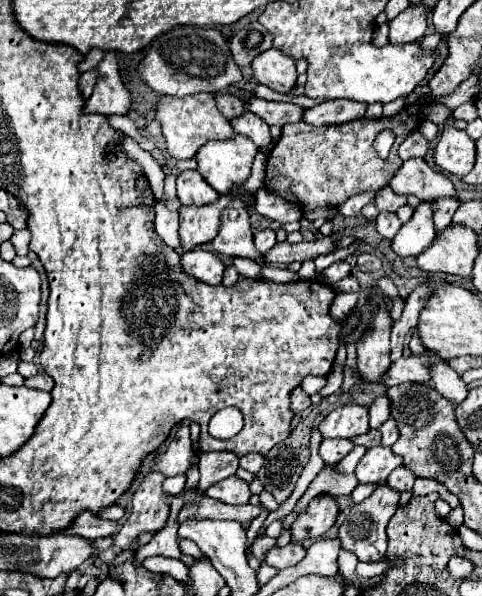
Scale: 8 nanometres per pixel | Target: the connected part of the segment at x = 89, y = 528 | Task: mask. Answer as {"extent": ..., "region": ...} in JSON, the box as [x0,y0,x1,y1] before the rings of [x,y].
{"extent":[70,511,116,539],"region":[[[84,511],[70,527],[70,533],[86,537],[86,539],[100,539],[100,537],[112,537],[116,533],[116,521],[100,519],[88,511]]]}

